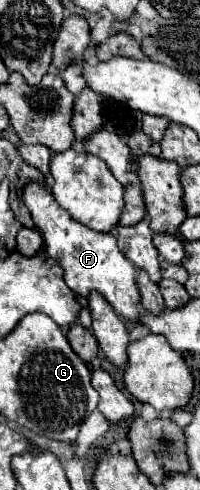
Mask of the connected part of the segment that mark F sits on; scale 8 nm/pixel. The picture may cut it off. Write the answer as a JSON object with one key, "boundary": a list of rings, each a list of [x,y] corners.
{"boundary":[[[28,181],[24,187],[24,203],[32,213],[32,219],[38,227],[38,231],[44,235],[44,251],[48,257],[52,257],[56,263],[64,269],[64,281],[66,285],[78,293],[88,295],[92,289],[102,293],[104,299],[114,307],[118,315],[130,321],[140,319],[140,293],[136,285],[136,267],[132,261],[124,259],[120,247],[116,245],[116,237],[112,233],[100,233],[84,227],[82,223],[76,223],[68,211],[64,211],[52,191],[38,181]]]}

